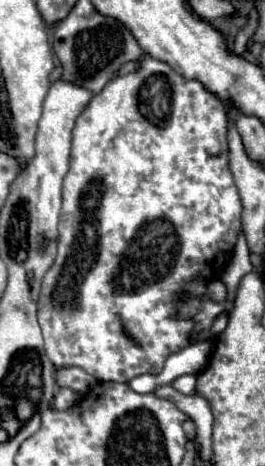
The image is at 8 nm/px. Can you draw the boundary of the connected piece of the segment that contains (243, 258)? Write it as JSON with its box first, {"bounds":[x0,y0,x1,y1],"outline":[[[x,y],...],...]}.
{"bounds":[221,231,249,301],"outline":[[[243,231],[237,235],[237,243],[233,249],[233,257],[229,259],[229,263],[225,265],[223,273],[221,273],[221,281],[225,283],[227,291],[229,291],[229,299],[233,301],[235,291],[237,291],[237,283],[239,279],[247,273],[247,265],[249,265],[249,253],[247,253],[247,239],[243,235]]]}

